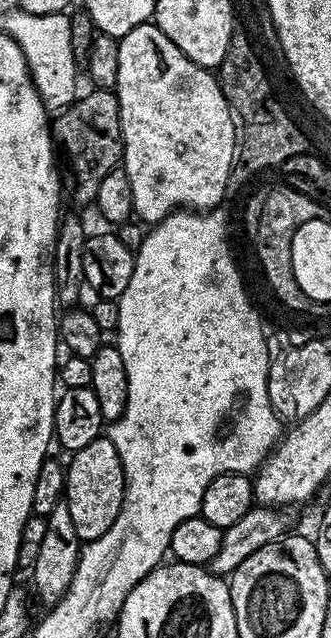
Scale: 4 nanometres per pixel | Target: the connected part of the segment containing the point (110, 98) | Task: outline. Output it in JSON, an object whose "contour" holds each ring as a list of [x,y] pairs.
{"contour":[[[92,88],[90,92],[72,109],[64,108],[64,113],[56,121],[54,118],[49,125],[54,144],[61,153],[63,148],[64,155],[71,157],[71,169],[75,172],[75,189],[79,192],[75,201],[79,205],[88,206],[94,202],[101,179],[112,173],[123,159],[119,101],[109,89]]]}

